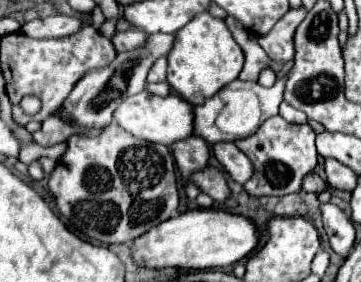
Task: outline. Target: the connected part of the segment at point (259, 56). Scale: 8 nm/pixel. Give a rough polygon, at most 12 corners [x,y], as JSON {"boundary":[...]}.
{"boundary":[[234,17],[226,25],[246,55],[242,81],[258,81],[262,69],[280,71],[284,63],[270,59]]}

